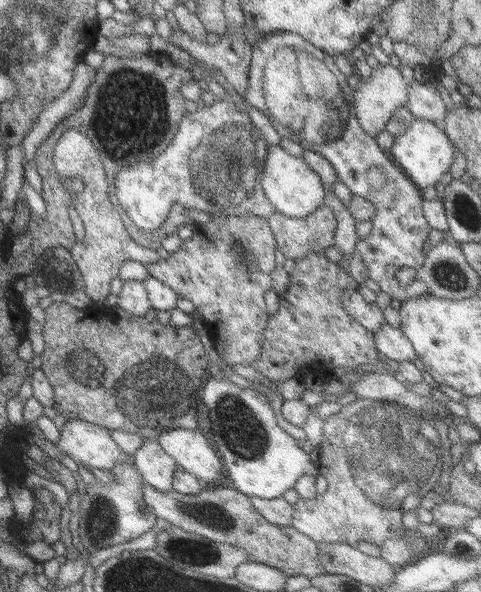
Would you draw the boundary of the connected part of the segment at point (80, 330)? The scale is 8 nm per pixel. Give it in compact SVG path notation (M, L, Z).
M53 302L44 309L43 331L43 352L40 353L40 370L52 386L53 409L61 413L61 417L67 417L67 421L80 420L89 424L97 425L105 430L119 430L130 435L136 434L142 439L156 438L169 429L191 429L197 430L197 419L195 405L197 404L198 392L207 379L207 357L199 338L190 327L169 327L162 326L153 319L147 322L143 317L129 317L122 315L113 309L107 309L97 304L87 304L83 309L77 309L64 302Z

